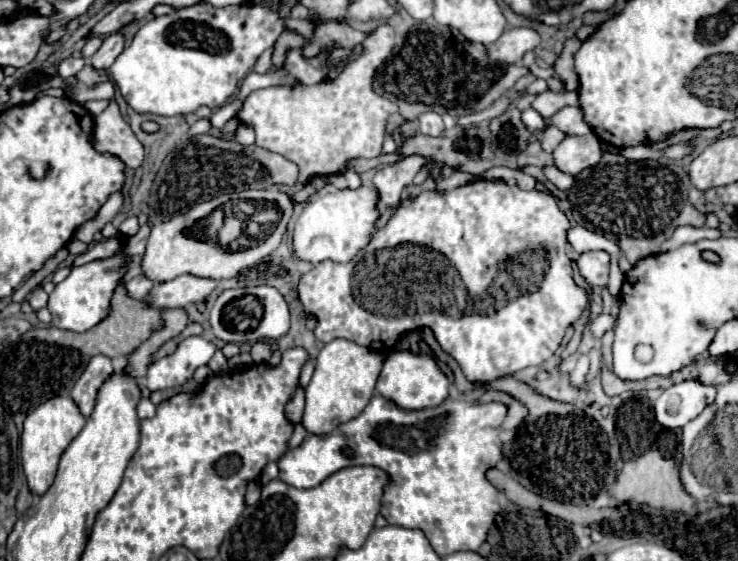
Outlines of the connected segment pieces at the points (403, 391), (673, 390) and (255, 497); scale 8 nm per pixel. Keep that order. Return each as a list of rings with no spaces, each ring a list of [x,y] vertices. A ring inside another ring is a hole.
[[[393,350],[385,358],[377,392],[405,410],[421,410],[441,404],[449,396],[449,380],[431,354],[413,354],[409,350]]]
[[[683,380],[663,390],[655,400],[653,410],[656,421],[663,428],[683,428],[695,420],[717,396],[715,386],[701,384],[699,380]]]
[[[250,482],[246,488],[245,501],[247,505],[254,505],[259,501],[261,485],[258,482]]]

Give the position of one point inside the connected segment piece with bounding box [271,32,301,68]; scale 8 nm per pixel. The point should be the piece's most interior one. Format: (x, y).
(287, 41)

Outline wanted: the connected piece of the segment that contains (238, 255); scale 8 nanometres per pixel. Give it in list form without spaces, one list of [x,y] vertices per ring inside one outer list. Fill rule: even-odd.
[[[247,190],[247,200],[267,200],[267,202],[275,202],[279,206],[279,210],[283,212],[281,220],[277,222],[275,232],[263,240],[257,246],[245,248],[245,250],[237,250],[237,252],[227,252],[223,250],[217,242],[209,242],[209,240],[201,240],[193,234],[187,234],[189,228],[193,228],[199,220],[207,218],[216,208],[222,206],[230,200],[229,194],[223,196],[215,196],[208,201],[195,202],[195,206],[191,206],[191,210],[187,214],[179,214],[175,218],[163,224],[155,224],[151,228],[151,236],[147,240],[147,250],[141,262],[141,268],[145,272],[145,276],[149,276],[153,282],[167,282],[173,280],[175,276],[181,274],[193,274],[193,276],[201,276],[201,278],[213,278],[213,280],[223,280],[223,278],[233,278],[237,276],[241,270],[257,266],[265,256],[269,256],[283,240],[287,222],[293,216],[293,200],[285,194],[285,192],[277,192],[277,190]],[[171,250],[171,252],[169,252]]]

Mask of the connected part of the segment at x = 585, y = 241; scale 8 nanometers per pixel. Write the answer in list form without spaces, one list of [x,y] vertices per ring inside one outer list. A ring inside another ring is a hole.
[[[577,224],[575,228],[571,228],[571,230],[569,230],[567,240],[571,242],[571,246],[573,246],[577,252],[589,252],[589,250],[607,250],[607,252],[611,254],[613,262],[617,262],[617,252],[619,252],[619,248],[617,248],[617,246],[615,246],[611,240],[607,240],[605,236],[595,234],[595,232],[587,230],[587,228],[585,228],[585,226],[581,226],[581,224]]]

